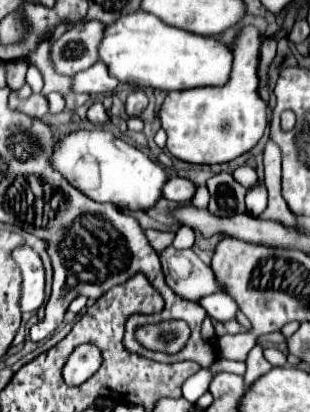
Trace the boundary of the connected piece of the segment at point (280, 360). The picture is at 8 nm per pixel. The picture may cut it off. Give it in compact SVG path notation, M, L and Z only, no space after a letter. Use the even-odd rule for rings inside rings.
M266 348L264 356L272 366L286 366L286 354L282 354L278 348Z

